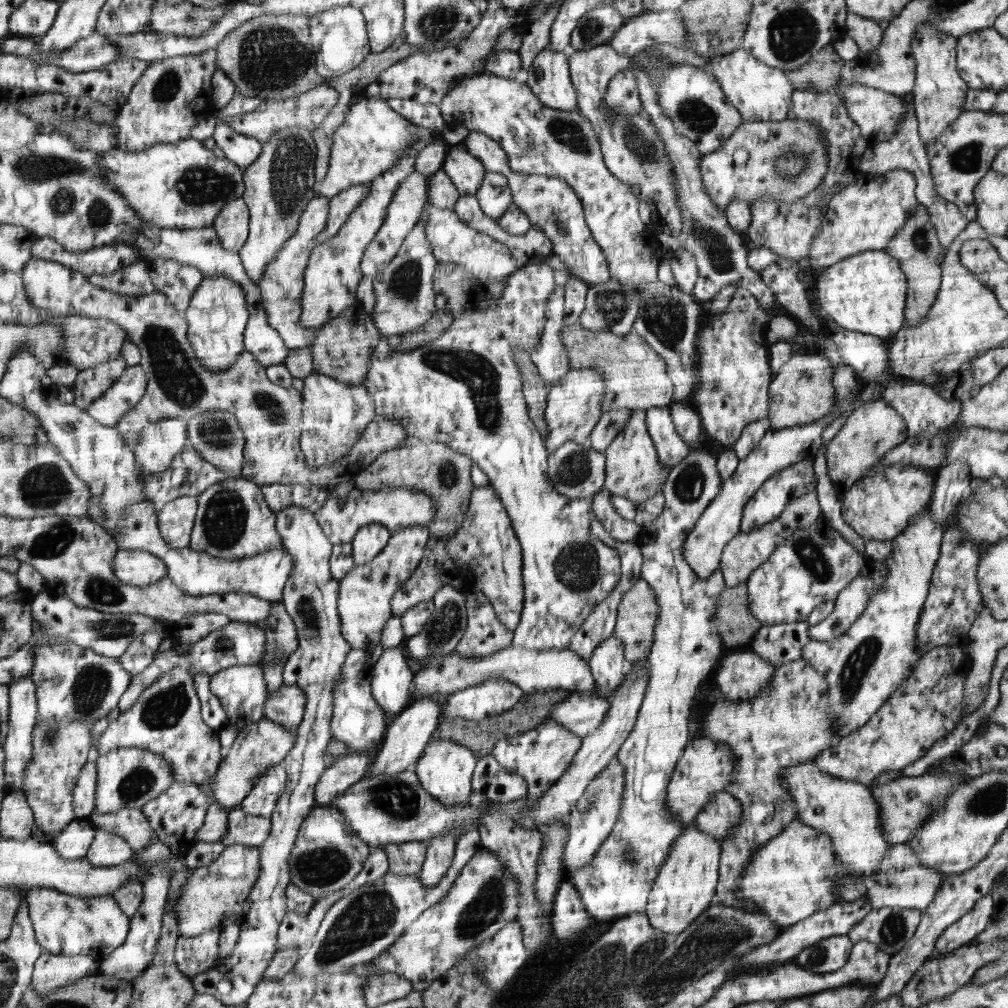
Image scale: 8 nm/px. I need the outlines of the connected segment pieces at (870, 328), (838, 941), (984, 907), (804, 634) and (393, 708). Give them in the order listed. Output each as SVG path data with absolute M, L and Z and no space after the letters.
M886 250L858 253L824 267L812 287L816 289L819 308L824 308L829 318L846 330L883 339L905 326L907 278L899 262Z
M848 935L823 938L802 950L794 962L813 974L834 972L846 964L852 947Z
M990 894L979 898L974 907L936 939L937 953L948 953L969 944L992 920L994 901Z
M806 621L762 625L748 647L776 667L798 660L811 638L809 625Z
M402 646L390 650L381 649L381 652L381 657L373 663L371 688L390 726L410 704L415 674L410 670Z

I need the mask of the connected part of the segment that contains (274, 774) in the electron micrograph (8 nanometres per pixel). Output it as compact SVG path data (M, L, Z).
M281 763L267 767L240 807L254 816L270 817L278 797L284 792L286 781L287 774Z

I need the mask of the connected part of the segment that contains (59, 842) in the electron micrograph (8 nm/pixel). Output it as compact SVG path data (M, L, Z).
M76 819L51 841L64 860L80 860L87 856L95 841L95 827L88 819Z

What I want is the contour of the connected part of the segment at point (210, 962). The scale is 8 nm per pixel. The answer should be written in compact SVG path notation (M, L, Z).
M212 929L198 936L178 938L175 960L186 977L194 978L216 966L219 934L219 929Z

